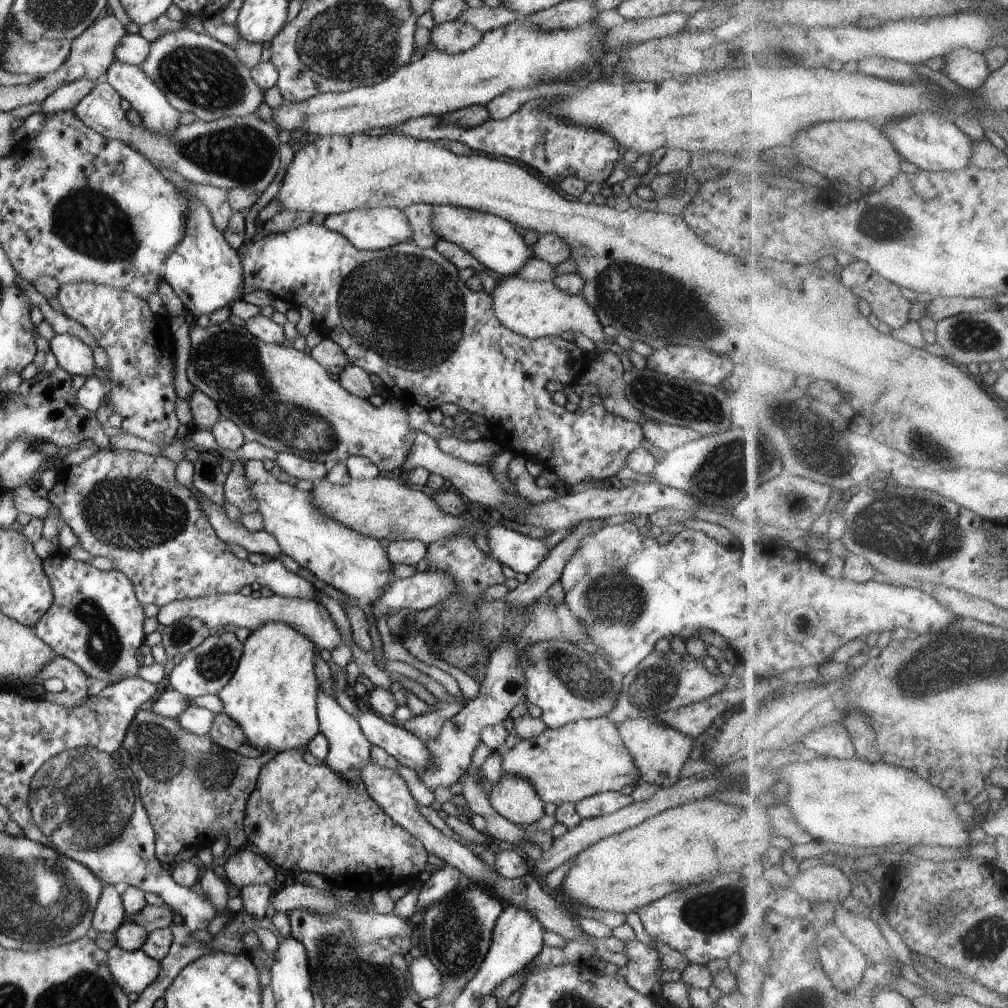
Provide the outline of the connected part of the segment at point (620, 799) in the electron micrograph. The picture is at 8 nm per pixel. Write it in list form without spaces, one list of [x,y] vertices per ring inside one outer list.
[[[608,791],[584,798],[576,803],[576,810],[581,818],[600,817],[614,814],[634,803],[631,795],[624,795],[620,791]]]

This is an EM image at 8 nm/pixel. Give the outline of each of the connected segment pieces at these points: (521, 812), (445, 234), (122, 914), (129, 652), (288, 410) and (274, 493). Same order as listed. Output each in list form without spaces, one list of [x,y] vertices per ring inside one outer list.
[[[504,774],[489,794],[492,808],[498,815],[514,824],[534,824],[544,816],[545,802],[536,794],[534,786],[512,774]]]
[[[434,204],[432,228],[442,240],[456,244],[458,248],[464,248],[484,268],[492,270],[493,273],[498,274],[500,277],[518,274],[520,268],[524,268],[524,264],[534,258],[532,246],[527,246],[526,242],[524,242],[524,233],[514,224],[510,224],[508,220],[493,214],[448,206],[448,204]]]
[[[108,885],[102,890],[102,896],[96,904],[91,926],[98,932],[116,932],[128,915],[124,910],[120,889],[114,885]]]
[[[59,552],[44,559],[43,568],[53,590],[53,599],[50,608],[36,622],[36,626],[33,626],[36,636],[56,654],[80,666],[80,670],[94,680],[106,680],[108,684],[114,684],[128,677],[136,677],[141,667],[136,652],[140,644],[144,644],[146,635],[142,630],[145,618],[143,606],[136,598],[132,581],[116,569],[98,570],[89,562],[77,561],[72,556]]]
[[[192,321],[189,337],[188,380],[194,388],[218,404],[221,419],[230,420],[242,430],[245,442],[254,440],[278,454],[294,454],[325,465],[359,456],[372,460],[380,472],[391,472],[404,466],[415,436],[408,424],[408,409],[396,398],[386,395],[384,404],[376,407],[344,390],[336,377],[305,352],[304,347],[268,344],[252,336],[245,326],[234,326],[229,321],[209,324],[206,328]]]
[[[261,460],[244,463],[244,474],[250,492],[258,502],[258,512],[263,518],[263,530],[276,538],[282,552],[312,572],[318,580],[330,584],[350,598],[372,604],[393,580],[392,562],[387,550],[378,539],[350,530],[348,526],[328,518],[314,506],[310,491],[302,491],[288,483],[274,479]]]

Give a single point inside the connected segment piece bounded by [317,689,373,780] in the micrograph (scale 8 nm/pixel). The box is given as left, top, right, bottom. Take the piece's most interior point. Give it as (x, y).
(349, 750)

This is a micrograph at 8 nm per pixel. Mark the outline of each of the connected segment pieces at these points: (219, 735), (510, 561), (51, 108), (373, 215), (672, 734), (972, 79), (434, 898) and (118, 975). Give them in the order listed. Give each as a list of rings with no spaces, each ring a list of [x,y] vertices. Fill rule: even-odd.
[[[216,713],[213,718],[212,730],[208,732],[212,742],[220,748],[236,752],[243,757],[256,758],[262,754],[262,750],[250,746],[242,728],[226,713]]]
[[[504,526],[489,527],[487,538],[492,558],[517,573],[530,574],[550,552],[546,539],[531,538]]]
[[[77,80],[61,86],[40,102],[39,112],[54,114],[54,112],[73,111],[78,101],[82,100],[96,84],[98,84],[97,80]]]
[[[384,207],[375,209],[356,209],[350,212],[327,216],[323,225],[334,232],[341,234],[357,249],[379,251],[390,248],[395,244],[410,242],[412,228],[404,214],[404,209]]]
[[[654,717],[626,720],[619,723],[617,728],[622,743],[628,748],[628,752],[632,754],[632,760],[634,760],[634,766],[636,766],[638,774],[642,776],[640,782],[636,782],[636,785],[649,782],[660,786],[660,788],[666,788],[676,784],[682,766],[694,752],[698,752],[698,738],[686,736],[684,732],[680,732],[672,726],[660,724],[660,722],[654,720]]]
[[[958,48],[944,57],[946,66],[941,71],[965,89],[980,90],[992,76],[985,53],[972,48]]]
[[[452,864],[443,867],[435,867],[424,876],[425,884],[414,895],[416,899],[416,911],[424,911],[436,902],[442,902],[452,890],[458,890],[461,872]]]
[[[115,945],[108,953],[108,966],[116,984],[127,994],[142,994],[160,974],[161,964],[142,949],[125,951]]]

